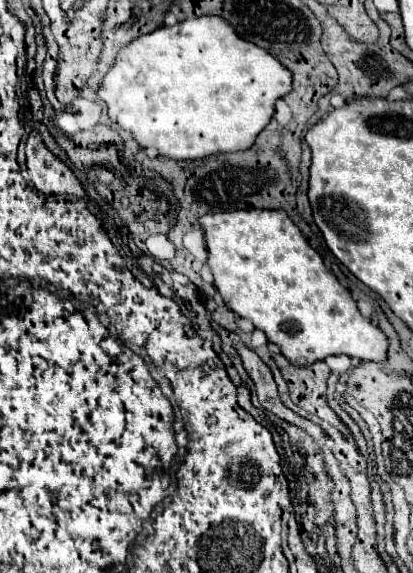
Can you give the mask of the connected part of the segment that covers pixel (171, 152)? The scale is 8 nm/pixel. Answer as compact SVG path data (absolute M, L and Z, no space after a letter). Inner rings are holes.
M198 16L174 26L160 26L122 46L96 94L108 104L110 120L132 132L142 148L156 148L158 156L174 160L196 160L218 152L248 150L270 122L276 100L290 92L290 84L292 74L266 50L238 38L222 18Z

